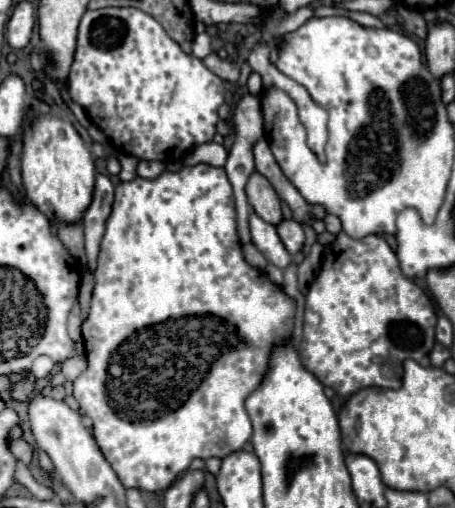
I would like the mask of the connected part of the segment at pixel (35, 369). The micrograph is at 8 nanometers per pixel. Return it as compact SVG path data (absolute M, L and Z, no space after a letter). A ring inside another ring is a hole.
M37 357L35 359L35 363L33 363L33 367L31 367L31 373L37 377L37 379L43 379L43 377L49 377L51 375L51 371L53 371L53 367L55 367L55 363L49 359L49 357Z

